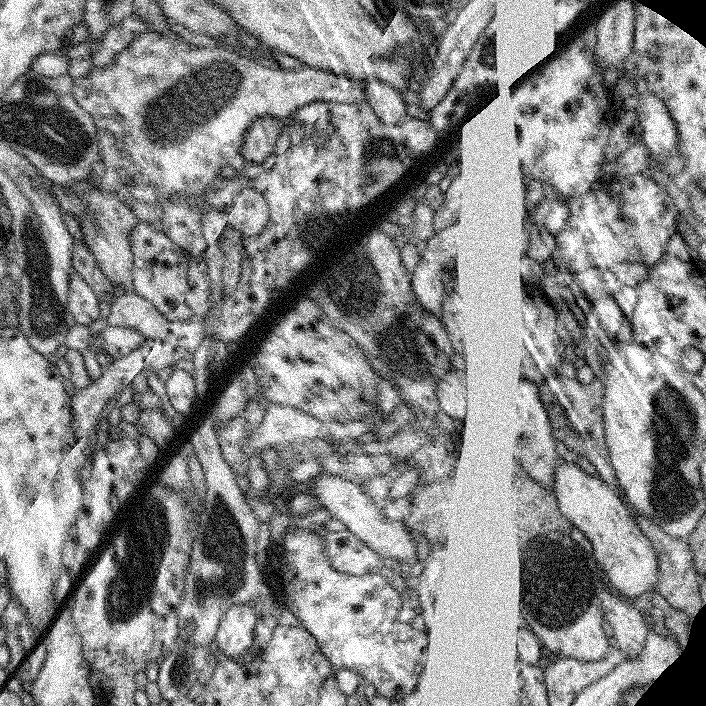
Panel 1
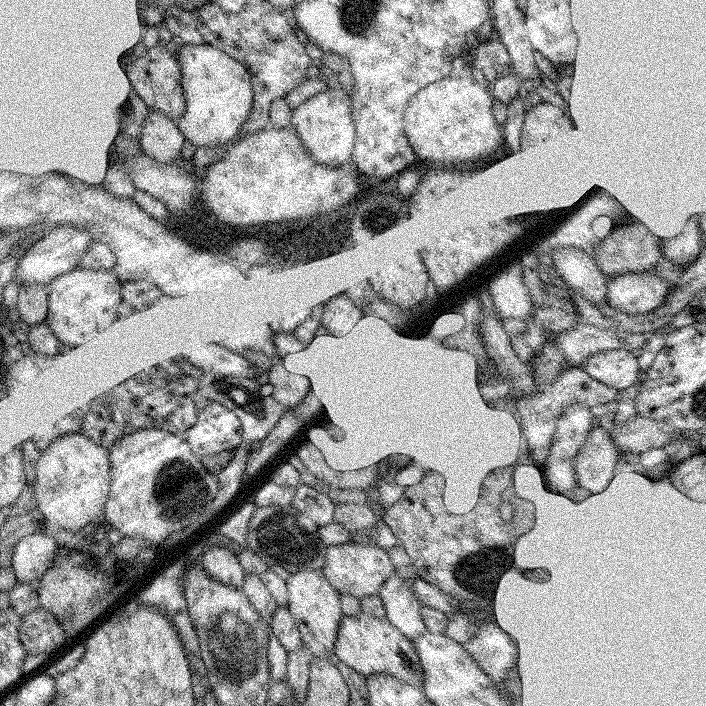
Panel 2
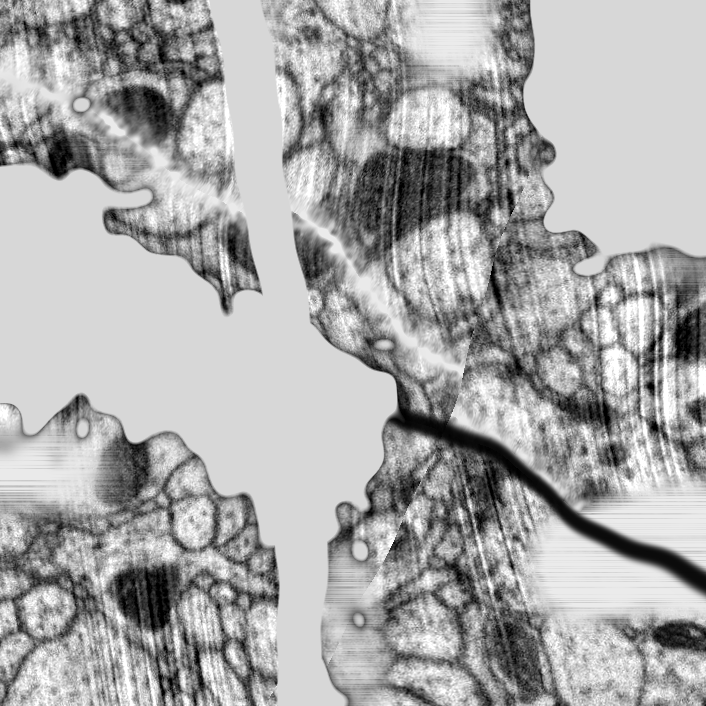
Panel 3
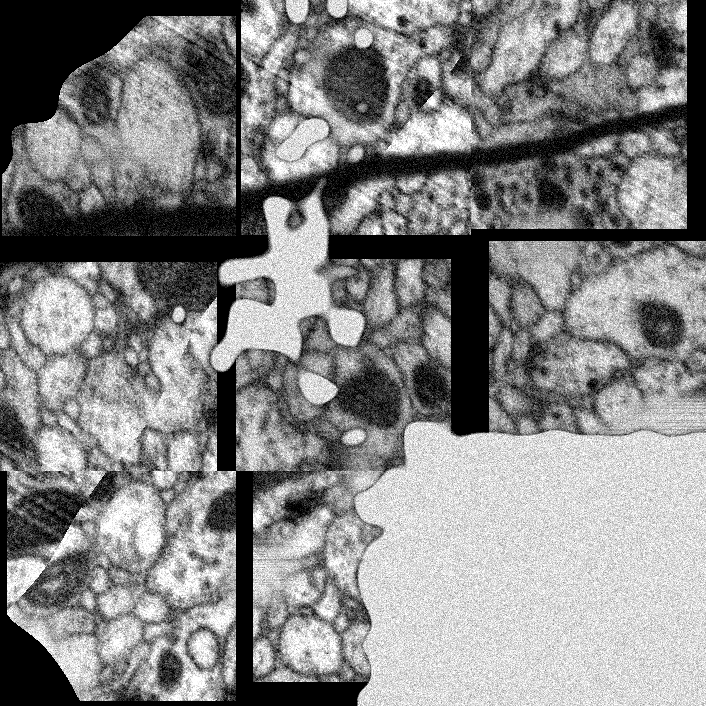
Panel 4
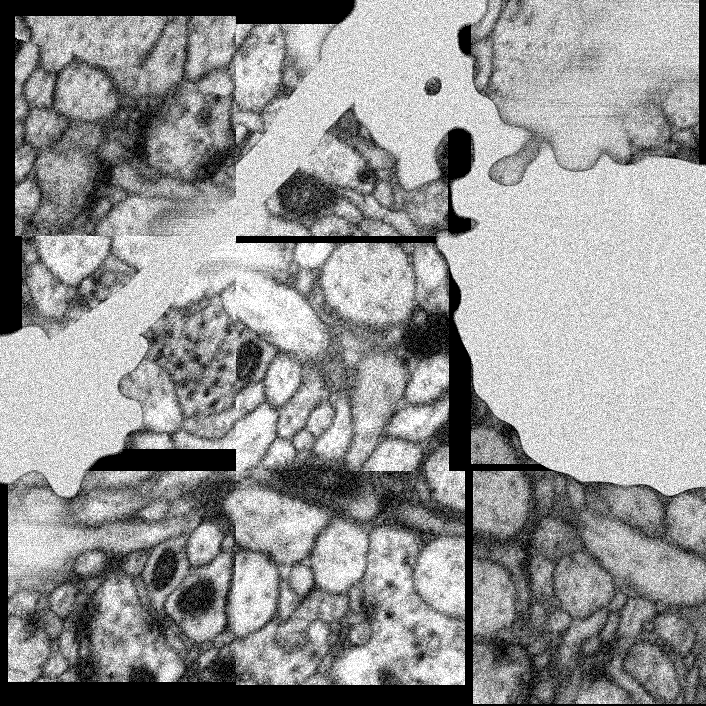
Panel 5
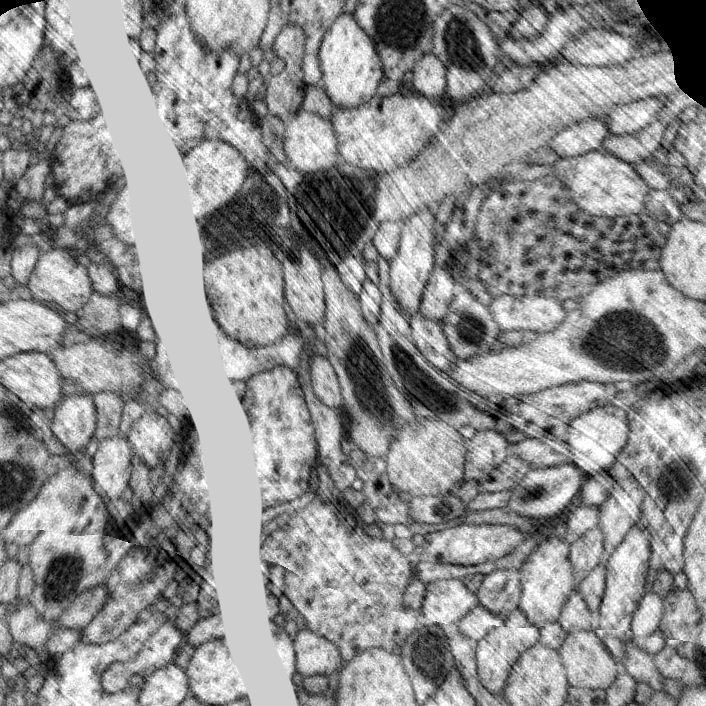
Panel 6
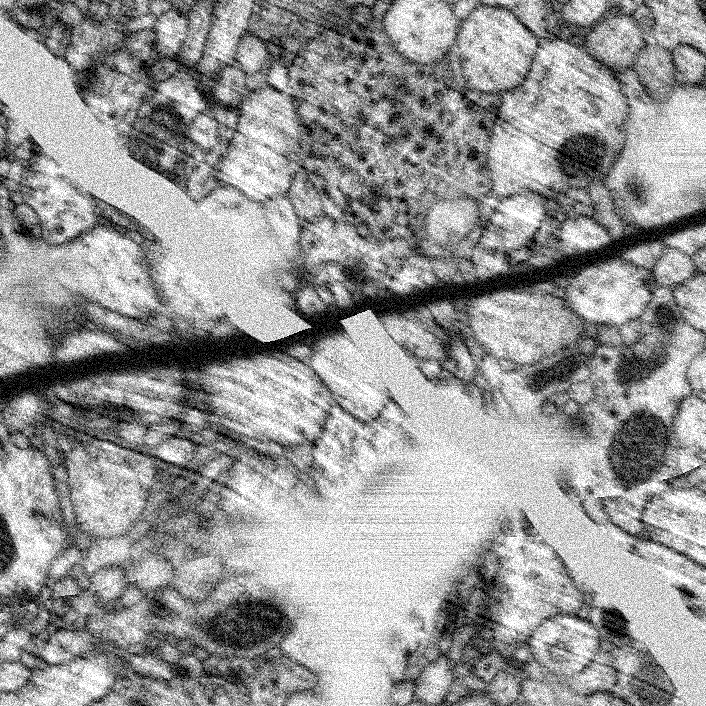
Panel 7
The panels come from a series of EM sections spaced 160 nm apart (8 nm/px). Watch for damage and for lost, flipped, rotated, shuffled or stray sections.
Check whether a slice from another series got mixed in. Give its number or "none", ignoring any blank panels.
1

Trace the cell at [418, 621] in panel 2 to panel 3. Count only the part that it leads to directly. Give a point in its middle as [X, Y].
[423, 630]

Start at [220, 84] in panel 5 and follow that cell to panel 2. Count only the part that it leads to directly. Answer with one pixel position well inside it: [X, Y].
[218, 562]

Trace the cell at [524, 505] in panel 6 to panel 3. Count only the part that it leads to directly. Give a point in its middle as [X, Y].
[242, 547]

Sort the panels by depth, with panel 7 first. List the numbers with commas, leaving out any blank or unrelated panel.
7, 4, 3, 6, 5, 2

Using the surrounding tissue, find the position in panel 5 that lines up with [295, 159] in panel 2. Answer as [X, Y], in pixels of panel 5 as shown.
[318, 543]

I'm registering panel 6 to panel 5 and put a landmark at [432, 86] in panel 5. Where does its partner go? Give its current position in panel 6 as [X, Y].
[441, 656]

